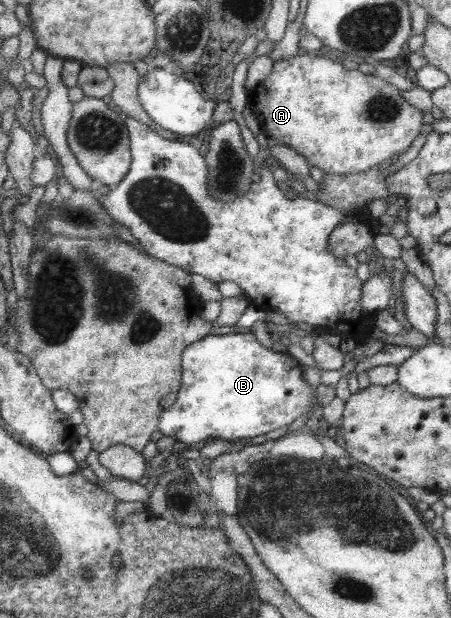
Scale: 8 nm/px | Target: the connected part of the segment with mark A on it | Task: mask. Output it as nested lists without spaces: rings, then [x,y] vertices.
[[[294,54],[288,59],[281,59],[273,62],[270,73],[253,87],[252,90],[245,92],[248,99],[248,106],[251,108],[252,115],[256,118],[260,129],[263,133],[281,143],[286,147],[289,147],[292,151],[295,151],[298,155],[303,155],[306,163],[309,166],[316,167],[316,169],[322,169],[324,173],[334,173],[336,175],[348,175],[378,167],[389,159],[393,159],[396,155],[401,155],[402,151],[408,149],[408,145],[412,143],[412,139],[420,133],[422,127],[422,112],[420,110],[410,106],[403,98],[403,94],[400,90],[388,84],[388,82],[378,78],[376,76],[370,77],[370,74],[362,74],[360,71],[346,70],[342,67],[341,63],[336,61],[328,61],[324,57],[318,57],[318,55],[298,55]]]

